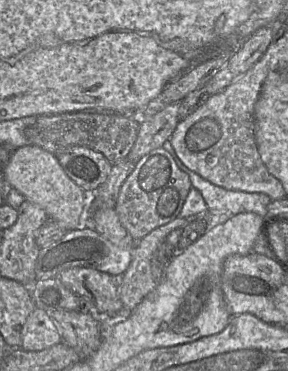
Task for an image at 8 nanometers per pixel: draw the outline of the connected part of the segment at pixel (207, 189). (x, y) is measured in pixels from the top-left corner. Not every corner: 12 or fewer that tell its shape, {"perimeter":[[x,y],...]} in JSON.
{"perimeter":[[189,168],[191,184],[213,214],[267,217],[271,198],[228,190]]}

